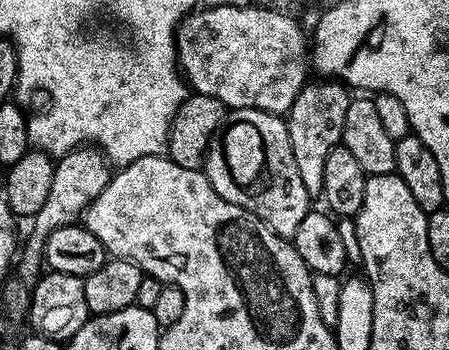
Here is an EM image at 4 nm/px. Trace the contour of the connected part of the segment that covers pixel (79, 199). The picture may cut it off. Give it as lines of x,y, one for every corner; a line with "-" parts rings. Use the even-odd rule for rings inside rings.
95,146
74,148
73,151
67,152
55,160
49,198
45,198
45,206
41,206
41,210
37,210
37,214
33,218
35,233
28,238
24,248
22,245
21,255
17,260
17,268
19,264
19,272
28,282
34,281
44,271
47,236
53,234
53,230
57,230
61,226
76,223
97,198
97,194
101,194
101,190
105,190
105,186
110,182
112,175
112,165
102,151

